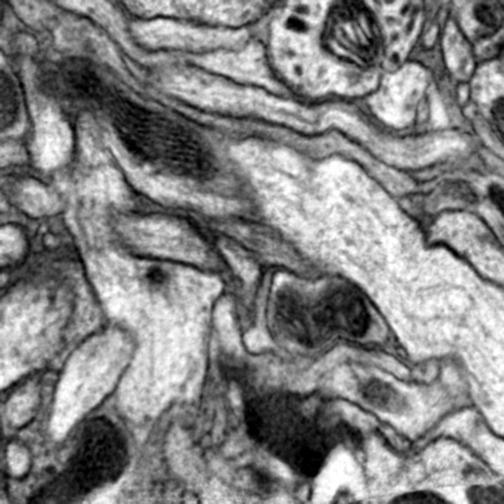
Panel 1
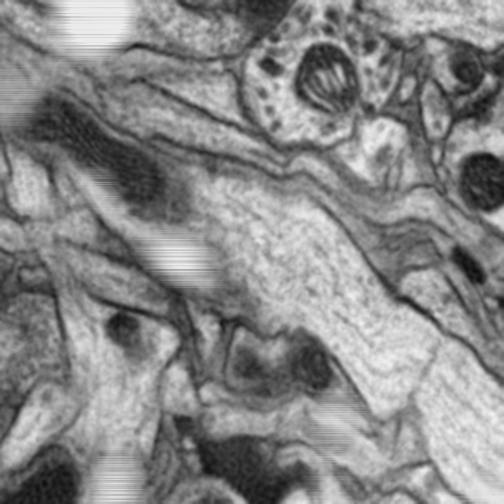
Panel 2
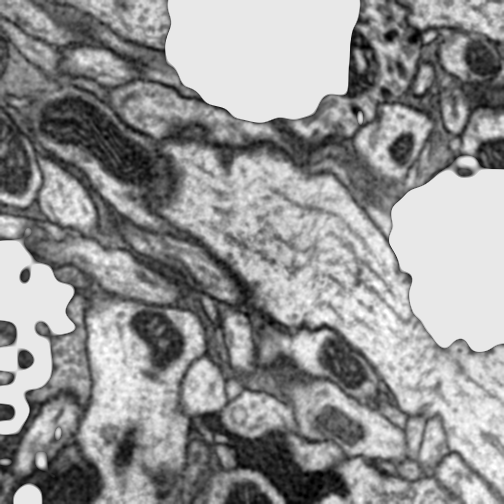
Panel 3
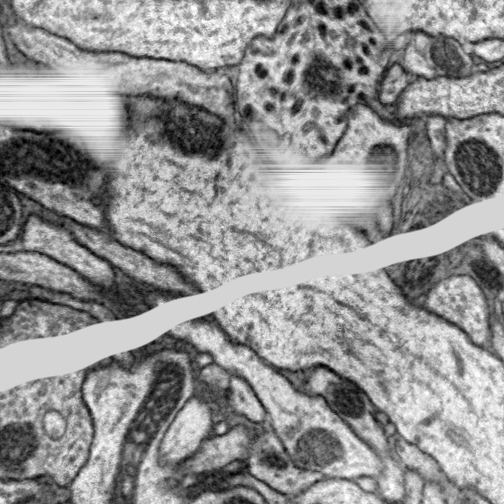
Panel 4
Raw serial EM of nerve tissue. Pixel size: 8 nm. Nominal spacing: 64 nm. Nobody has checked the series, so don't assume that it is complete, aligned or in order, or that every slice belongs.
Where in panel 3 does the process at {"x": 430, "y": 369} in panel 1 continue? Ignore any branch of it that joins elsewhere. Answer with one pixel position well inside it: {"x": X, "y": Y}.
{"x": 415, "y": 433}

